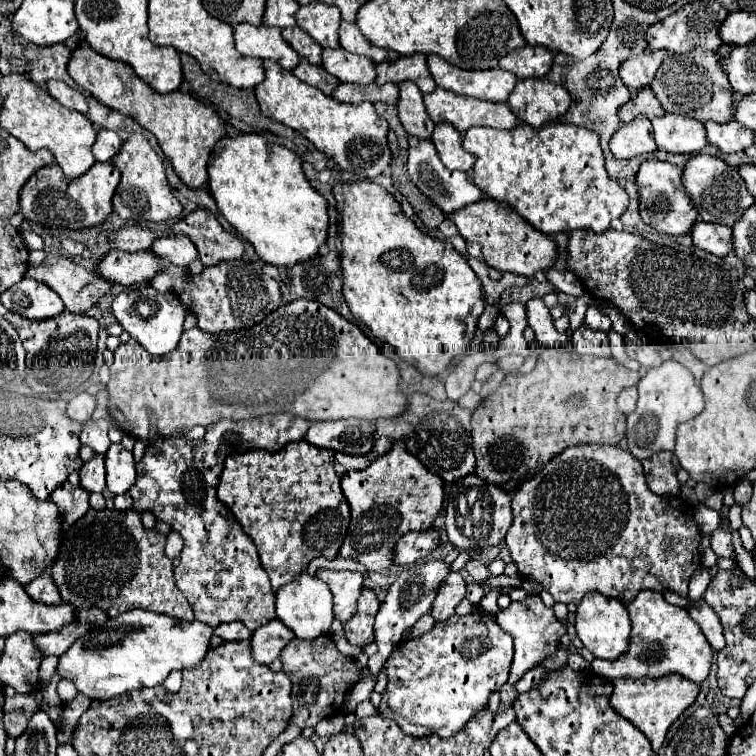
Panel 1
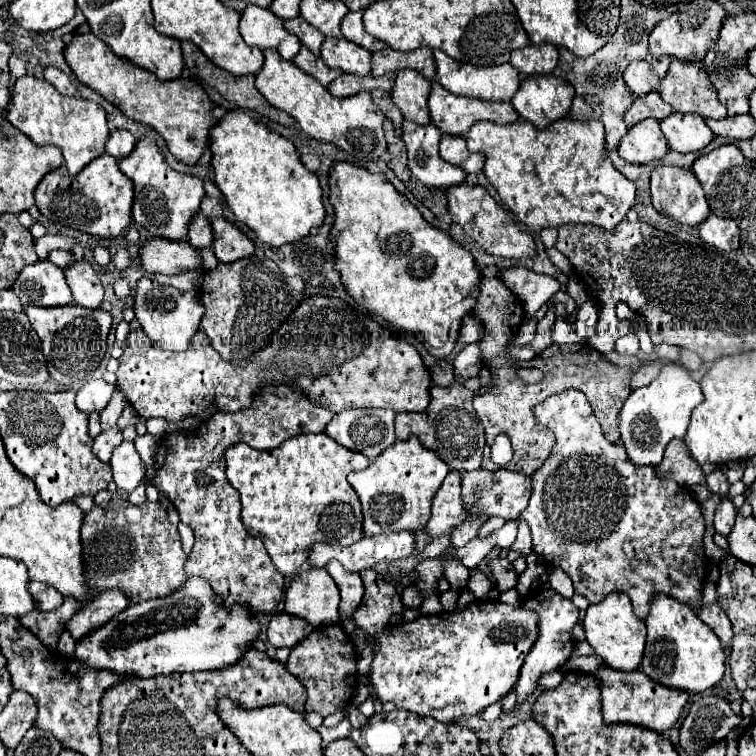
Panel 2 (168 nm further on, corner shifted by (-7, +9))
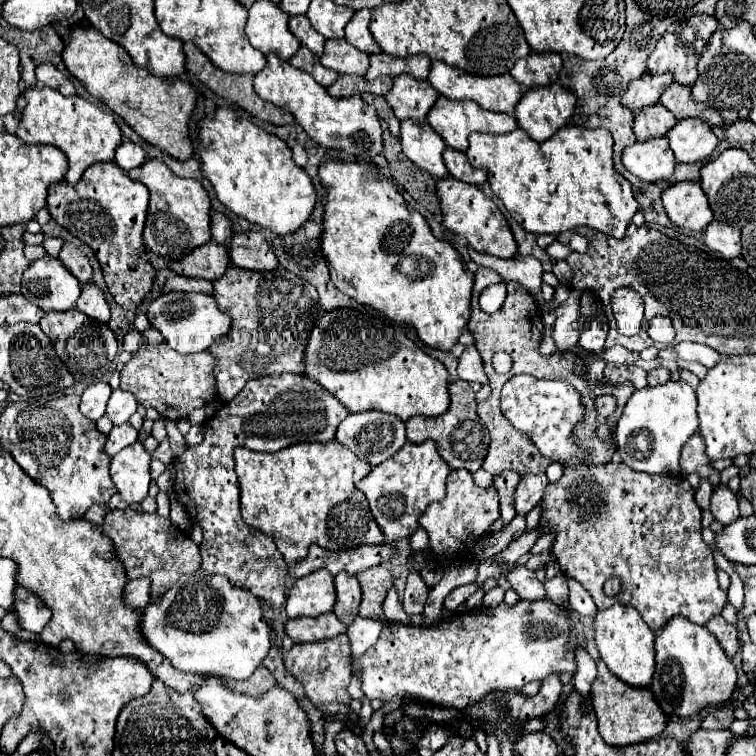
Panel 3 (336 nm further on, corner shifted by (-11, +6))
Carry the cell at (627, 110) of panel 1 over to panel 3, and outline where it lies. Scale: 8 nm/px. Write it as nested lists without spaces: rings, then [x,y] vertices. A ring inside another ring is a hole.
[[[648,105],[634,117],[634,135],[638,141],[650,137],[664,137],[676,123],[676,117],[662,105]]]

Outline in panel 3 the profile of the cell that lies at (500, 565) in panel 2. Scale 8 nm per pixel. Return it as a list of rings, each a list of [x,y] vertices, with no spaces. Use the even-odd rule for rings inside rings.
[[[514,567],[506,573],[506,579],[510,587],[520,595],[520,599],[526,601],[540,601],[546,597],[544,585],[536,579],[534,571],[528,571],[526,567]]]

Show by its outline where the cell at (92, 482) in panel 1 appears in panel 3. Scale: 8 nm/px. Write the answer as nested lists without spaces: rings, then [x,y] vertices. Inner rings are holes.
[[[130,423],[118,425],[110,431],[110,435],[106,439],[106,445],[104,445],[104,453],[114,457],[118,451],[122,451],[126,445],[130,445],[134,441],[138,441],[138,431]]]

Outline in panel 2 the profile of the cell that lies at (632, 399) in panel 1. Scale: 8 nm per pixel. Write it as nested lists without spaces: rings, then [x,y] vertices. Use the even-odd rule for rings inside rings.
[[[652,364],[652,366],[640,366],[634,374],[632,374],[632,390],[650,384],[656,376],[658,376],[660,364]]]

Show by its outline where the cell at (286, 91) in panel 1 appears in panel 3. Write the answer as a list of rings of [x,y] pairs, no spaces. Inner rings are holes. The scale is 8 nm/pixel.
[[[266,55],[266,67],[254,77],[254,91],[264,99],[274,103],[276,107],[292,113],[310,139],[320,143],[322,147],[344,149],[346,153],[356,155],[358,159],[370,159],[382,153],[382,127],[376,115],[376,109],[360,95],[334,99],[328,91],[318,85],[312,75],[292,67],[288,61],[282,61],[276,55]]]

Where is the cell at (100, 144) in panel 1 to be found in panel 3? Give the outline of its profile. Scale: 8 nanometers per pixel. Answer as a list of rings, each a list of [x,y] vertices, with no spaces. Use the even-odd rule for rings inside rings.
[[[124,141],[118,145],[116,149],[116,163],[124,169],[124,171],[130,171],[134,167],[140,167],[146,159],[146,153],[140,145],[132,143],[132,141]]]

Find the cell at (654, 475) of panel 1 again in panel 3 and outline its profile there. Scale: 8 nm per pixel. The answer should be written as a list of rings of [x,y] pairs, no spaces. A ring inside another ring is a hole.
[[[692,435],[684,447],[682,447],[682,457],[680,457],[680,473],[682,475],[690,475],[690,473],[698,473],[700,479],[708,479],[712,487],[716,487],[720,483],[720,473],[716,473],[710,467],[710,459],[704,453],[704,441],[700,439],[700,435]]]

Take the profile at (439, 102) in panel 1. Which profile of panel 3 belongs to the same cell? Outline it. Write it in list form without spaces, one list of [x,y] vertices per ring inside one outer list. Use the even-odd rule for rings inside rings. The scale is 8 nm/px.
[[[438,97],[438,101],[428,111],[428,123],[450,147],[454,147],[458,151],[468,149],[468,137],[474,131],[480,131],[480,133],[510,133],[512,129],[518,127],[514,115],[486,111],[480,105],[476,105],[474,101],[452,101],[448,97]]]

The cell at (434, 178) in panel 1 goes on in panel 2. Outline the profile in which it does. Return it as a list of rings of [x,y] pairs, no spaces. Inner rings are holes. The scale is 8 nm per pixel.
[[[404,120],[402,124],[402,140],[408,152],[408,166],[412,174],[426,186],[448,188],[454,184],[462,184],[466,174],[460,166],[448,164],[438,154],[438,140],[442,132],[434,126],[420,126]]]

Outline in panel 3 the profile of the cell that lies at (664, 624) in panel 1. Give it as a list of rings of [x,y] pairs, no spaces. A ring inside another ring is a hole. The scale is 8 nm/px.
[[[676,615],[656,635],[656,671],[654,671],[654,679],[650,687],[660,707],[664,709],[664,713],[686,717],[686,715],[694,715],[706,705],[728,701],[736,687],[736,667],[728,659],[728,655],[724,655],[724,649],[704,625],[694,625],[692,621]]]

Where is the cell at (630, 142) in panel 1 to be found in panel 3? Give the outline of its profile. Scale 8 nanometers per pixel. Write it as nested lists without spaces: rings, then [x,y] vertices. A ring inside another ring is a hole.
[[[666,137],[636,141],[622,151],[624,167],[644,181],[668,181],[674,173],[676,159]]]

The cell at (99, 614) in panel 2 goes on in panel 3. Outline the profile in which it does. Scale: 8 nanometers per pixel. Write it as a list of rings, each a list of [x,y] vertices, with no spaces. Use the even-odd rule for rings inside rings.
[[[134,579],[134,581],[128,581],[126,587],[124,587],[124,593],[122,593],[122,599],[128,607],[134,607],[134,609],[144,609],[148,603],[150,603],[150,595],[148,595],[148,579]]]

